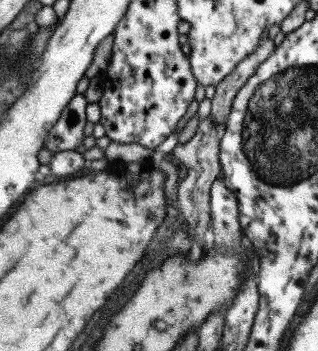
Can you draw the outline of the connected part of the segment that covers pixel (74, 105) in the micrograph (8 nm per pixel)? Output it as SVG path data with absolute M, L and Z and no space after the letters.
M77 93L61 109L55 124L48 130L43 139L43 146L51 153L73 151L85 137L82 134L85 126L85 106L87 102L83 94Z

